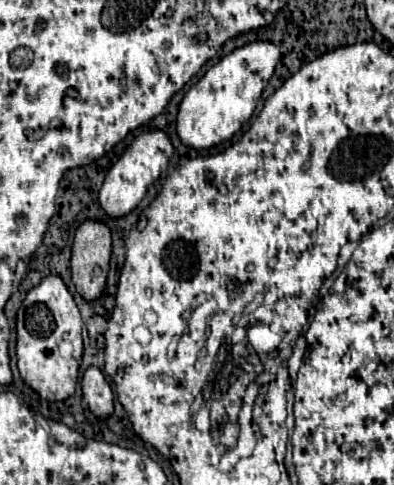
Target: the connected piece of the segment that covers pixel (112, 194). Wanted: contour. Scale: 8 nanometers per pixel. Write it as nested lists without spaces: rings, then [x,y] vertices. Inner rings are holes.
[[[152,129],[152,131],[144,131],[136,135],[132,143],[124,149],[124,153],[118,157],[118,161],[110,167],[104,179],[104,185],[98,197],[102,209],[110,217],[120,217],[120,215],[130,213],[140,203],[140,199],[146,195],[146,189],[150,187],[150,183],[156,181],[160,173],[168,167],[170,155],[172,155],[172,141],[162,129]]]

